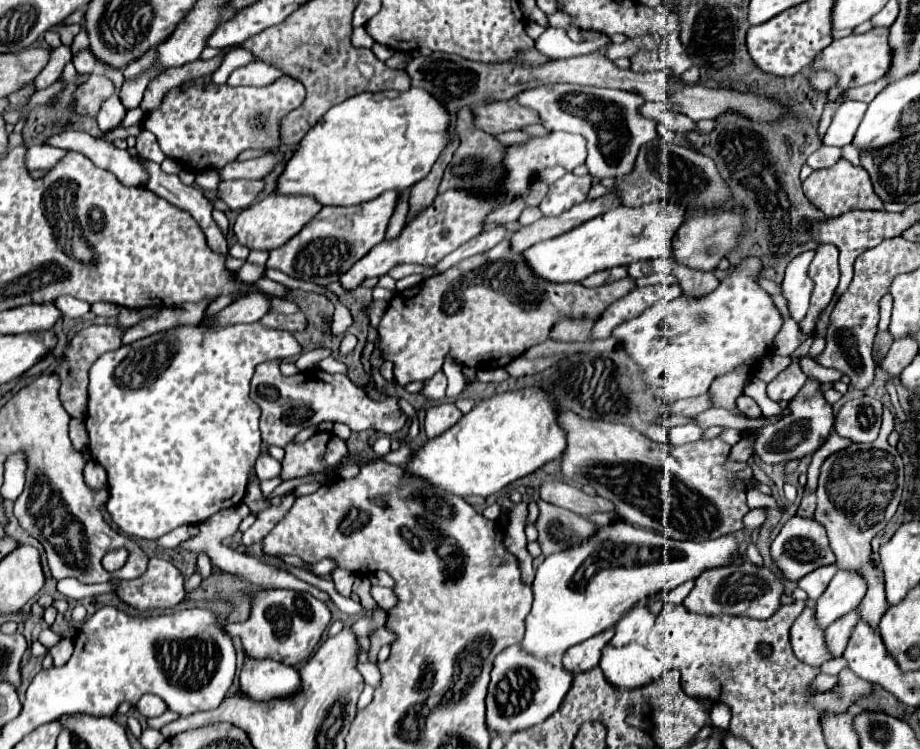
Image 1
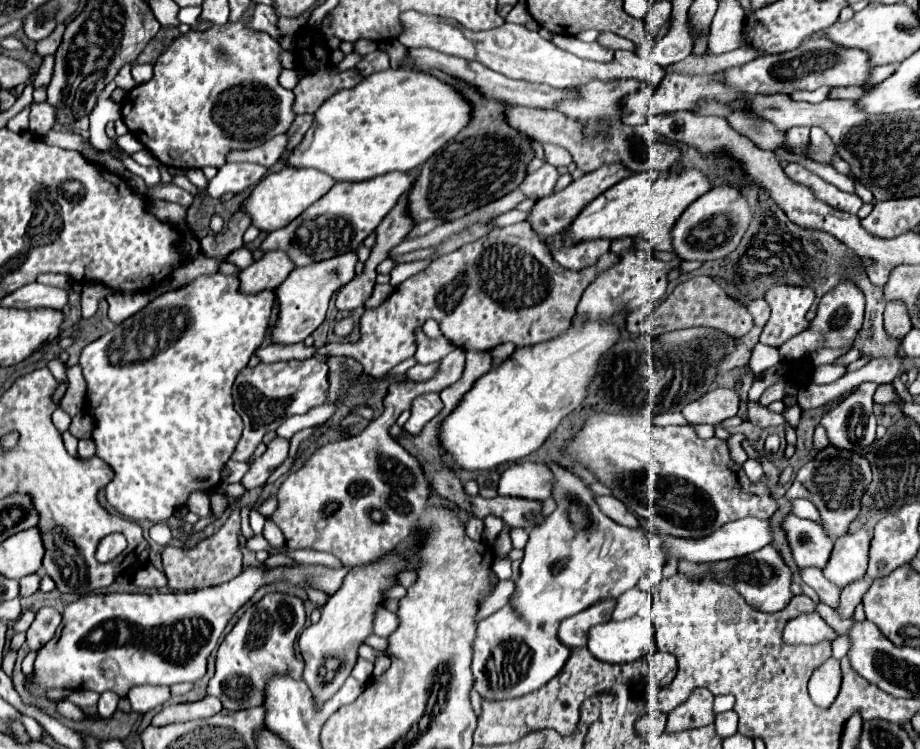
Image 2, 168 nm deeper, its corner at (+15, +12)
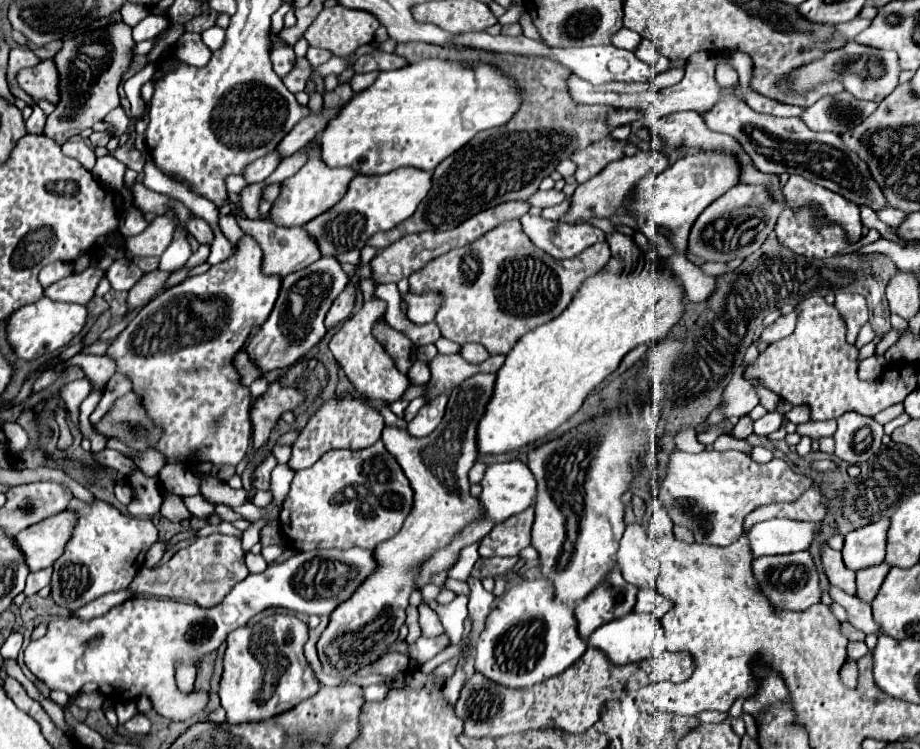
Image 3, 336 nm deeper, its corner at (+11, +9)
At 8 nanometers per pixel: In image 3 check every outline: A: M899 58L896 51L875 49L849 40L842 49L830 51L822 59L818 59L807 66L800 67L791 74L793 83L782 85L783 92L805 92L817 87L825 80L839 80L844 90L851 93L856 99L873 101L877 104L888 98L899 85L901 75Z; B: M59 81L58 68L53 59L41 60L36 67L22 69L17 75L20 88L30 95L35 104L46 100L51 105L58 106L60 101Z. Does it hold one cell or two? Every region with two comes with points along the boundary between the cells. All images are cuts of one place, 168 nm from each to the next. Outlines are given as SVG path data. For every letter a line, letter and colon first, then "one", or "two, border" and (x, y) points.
A: one
B: one

